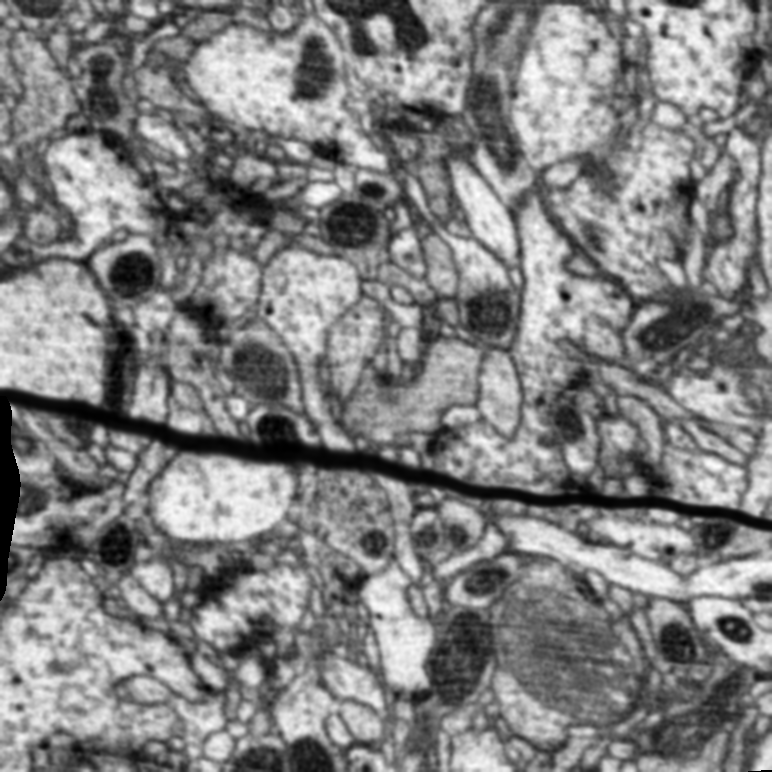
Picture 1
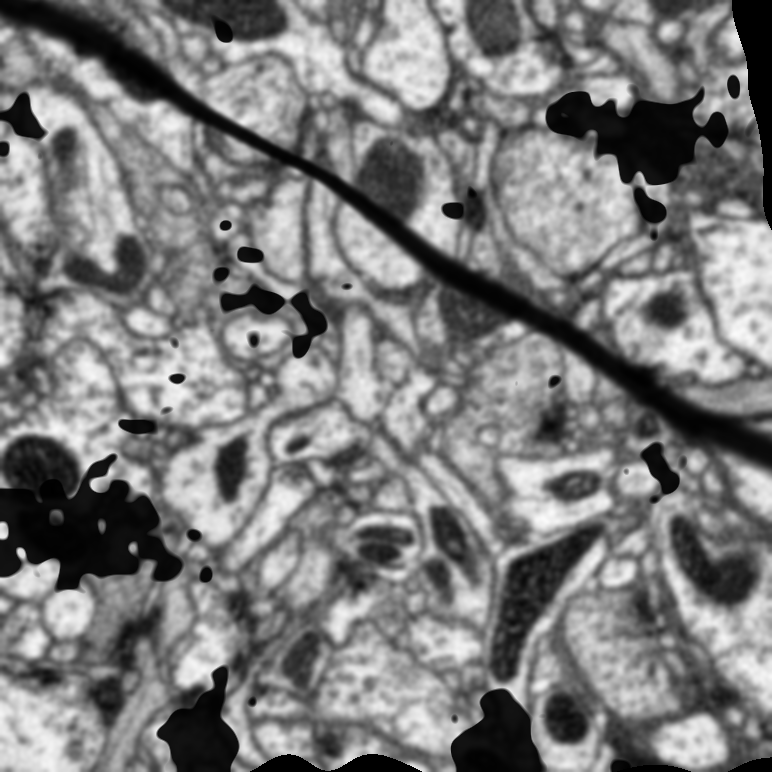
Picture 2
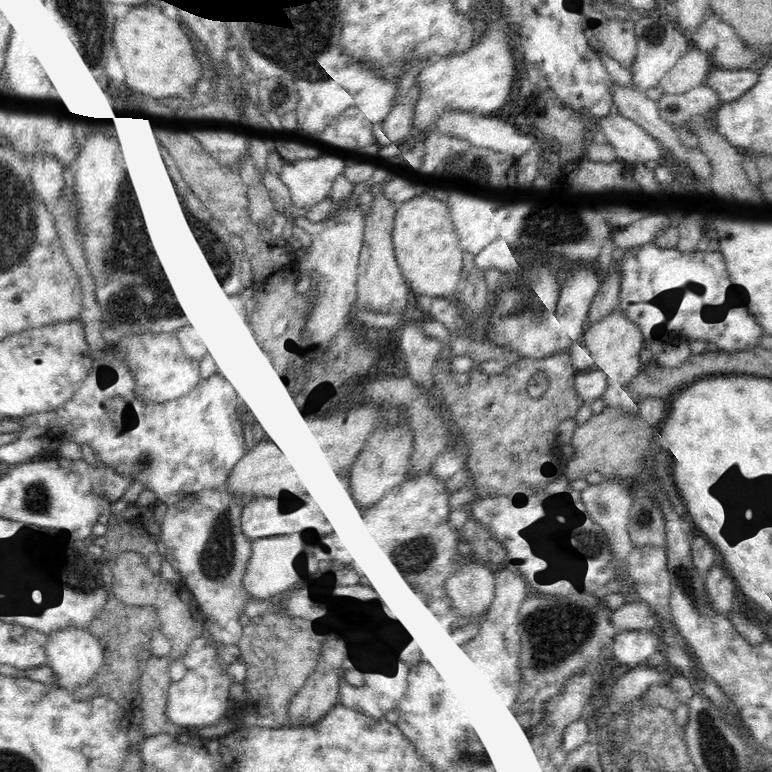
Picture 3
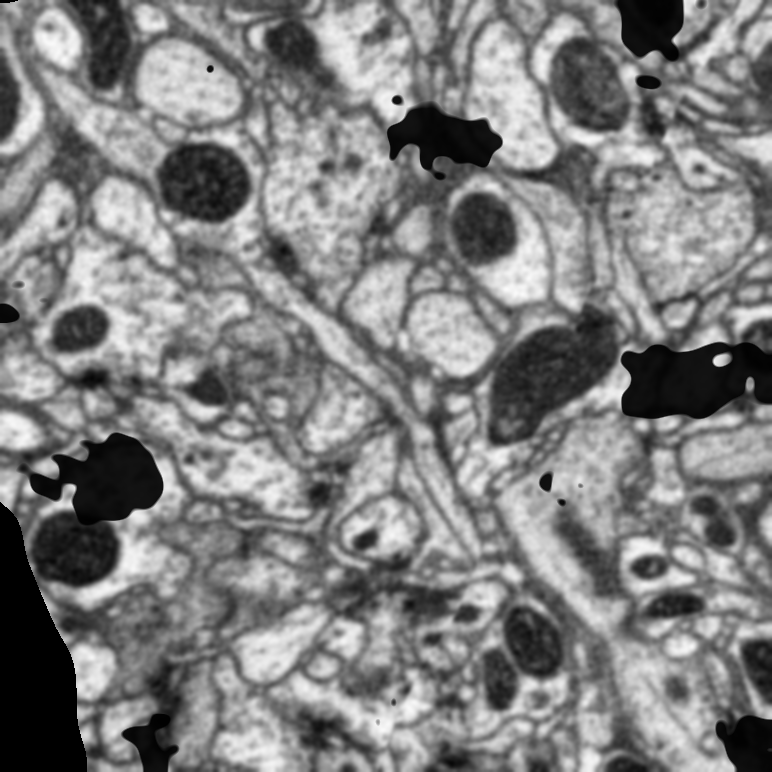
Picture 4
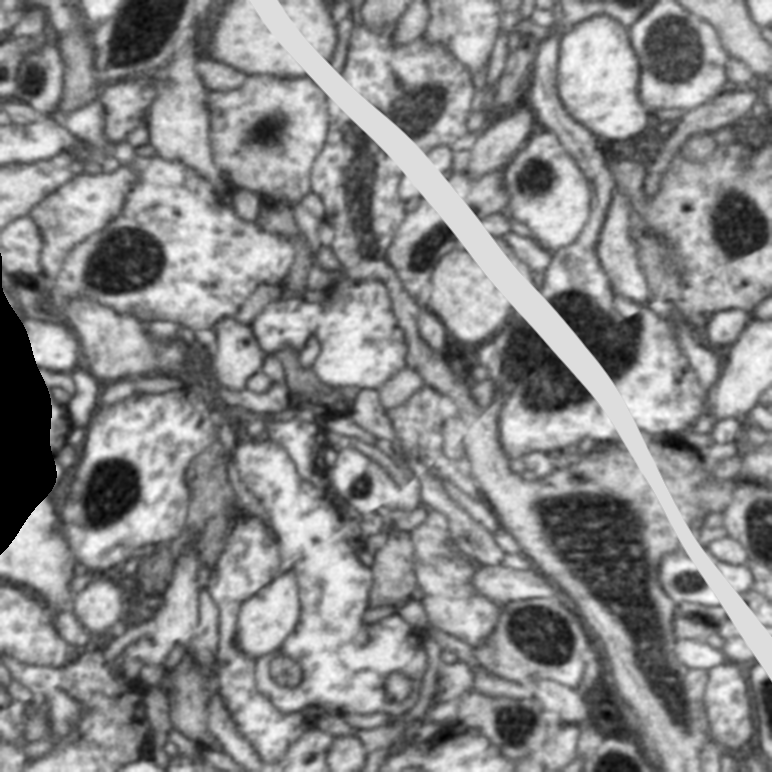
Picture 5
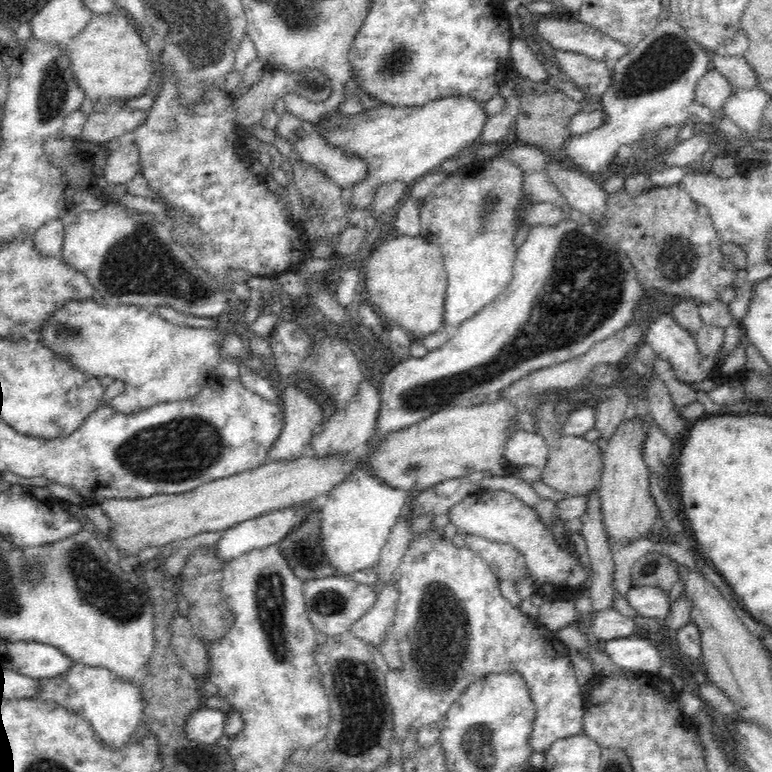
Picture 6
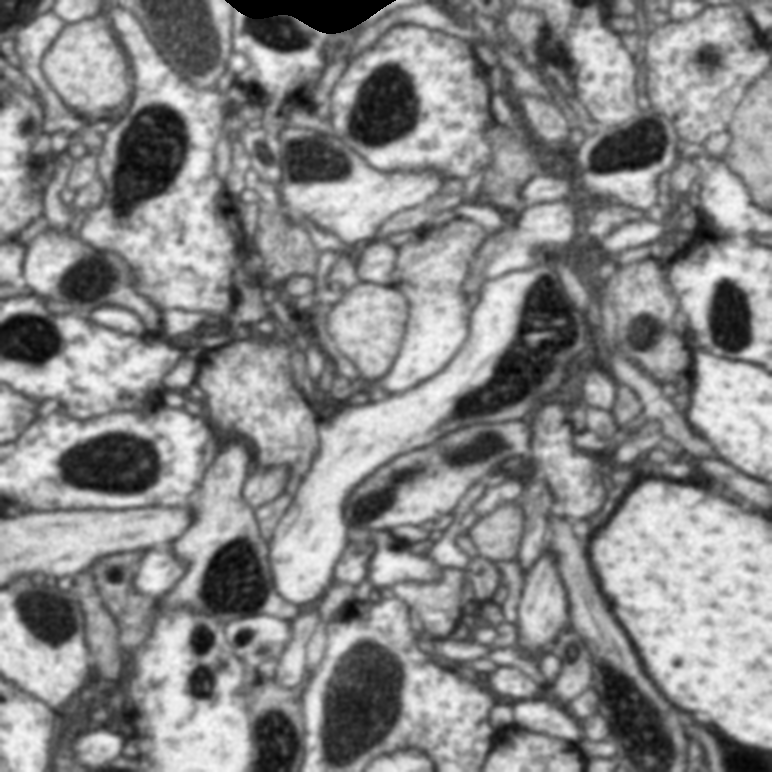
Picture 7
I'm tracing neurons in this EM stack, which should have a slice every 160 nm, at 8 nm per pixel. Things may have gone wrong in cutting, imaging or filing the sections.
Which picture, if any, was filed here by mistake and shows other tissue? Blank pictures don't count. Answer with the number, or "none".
1

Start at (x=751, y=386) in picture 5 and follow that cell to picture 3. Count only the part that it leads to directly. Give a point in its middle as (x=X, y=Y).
(x=615, y=347)

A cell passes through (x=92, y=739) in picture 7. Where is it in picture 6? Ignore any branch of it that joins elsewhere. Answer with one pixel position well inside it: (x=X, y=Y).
(x=207, y=725)

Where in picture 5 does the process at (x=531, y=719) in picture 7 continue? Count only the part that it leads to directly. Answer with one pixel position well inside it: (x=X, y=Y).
(x=697, y=653)

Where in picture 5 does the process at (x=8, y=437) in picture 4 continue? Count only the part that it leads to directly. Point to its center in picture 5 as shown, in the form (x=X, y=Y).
(x=36, y=343)

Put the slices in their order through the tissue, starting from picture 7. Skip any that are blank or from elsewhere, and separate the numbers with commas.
7, 6, 3, 2, 4, 5

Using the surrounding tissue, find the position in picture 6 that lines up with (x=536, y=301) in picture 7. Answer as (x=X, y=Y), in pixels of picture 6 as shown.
(x=570, y=241)

